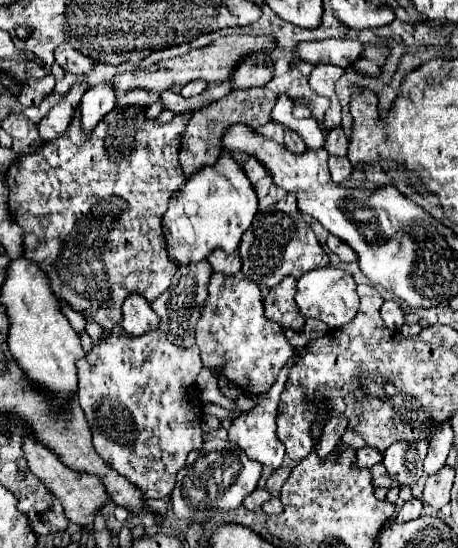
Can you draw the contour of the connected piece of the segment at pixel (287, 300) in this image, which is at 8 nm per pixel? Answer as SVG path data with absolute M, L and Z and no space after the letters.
M286 276L276 288L272 288L264 300L264 316L270 322L278 322L294 332L304 332L306 318L300 314L298 304L294 300L296 294L296 278Z

